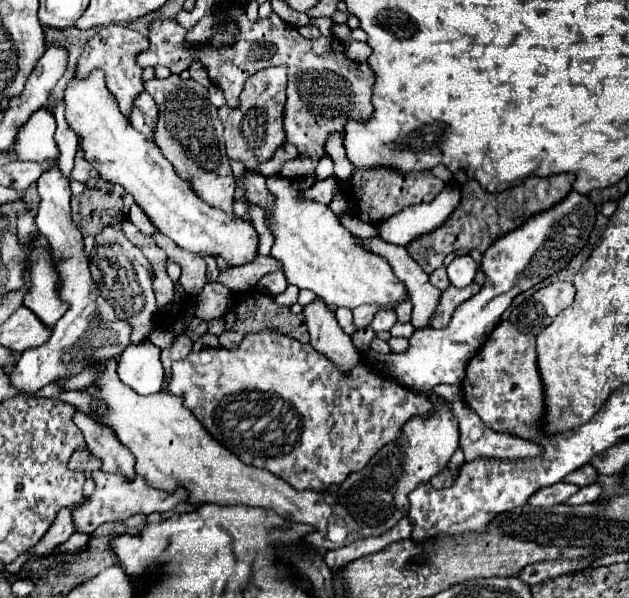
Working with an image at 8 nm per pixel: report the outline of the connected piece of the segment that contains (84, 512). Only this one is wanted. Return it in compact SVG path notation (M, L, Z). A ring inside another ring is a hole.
M96 470L96 472L92 472L92 478L96 482L94 494L90 496L90 500L84 500L72 512L74 528L76 528L76 532L82 532L82 534L92 534L100 524L106 524L106 522L122 522L122 520L138 514L138 512L144 512L144 514L166 512L166 510L174 508L178 502L184 502L188 498L188 492L184 488L176 490L174 494L168 494L164 490L152 488L140 476L134 476L134 480L126 480L126 476L106 474L102 470Z

